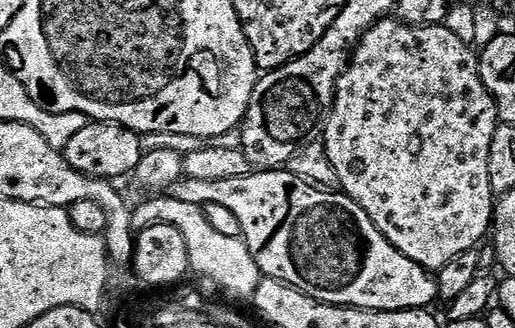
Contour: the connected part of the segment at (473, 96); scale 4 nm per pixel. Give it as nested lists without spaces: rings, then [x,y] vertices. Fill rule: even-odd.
[[[385,17],[364,34],[362,41],[352,55],[352,61],[342,73],[336,86],[336,96],[332,106],[332,116],[324,130],[322,140],[326,149],[326,157],[330,157],[330,165],[334,165],[334,173],[338,173],[339,190],[362,205],[364,212],[374,221],[376,228],[410,261],[422,265],[428,271],[439,273],[444,266],[458,253],[473,250],[476,243],[485,242],[494,222],[494,196],[490,189],[490,141],[494,141],[494,133],[498,126],[496,102],[486,89],[480,72],[480,56],[470,46],[469,40],[455,35],[448,25],[434,27],[414,27],[411,23],[401,23],[399,18]]]

